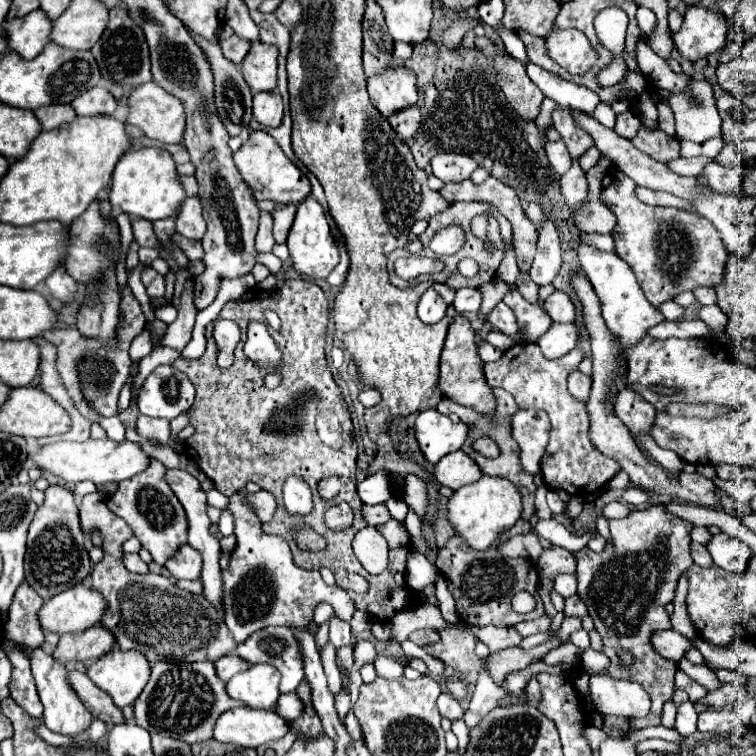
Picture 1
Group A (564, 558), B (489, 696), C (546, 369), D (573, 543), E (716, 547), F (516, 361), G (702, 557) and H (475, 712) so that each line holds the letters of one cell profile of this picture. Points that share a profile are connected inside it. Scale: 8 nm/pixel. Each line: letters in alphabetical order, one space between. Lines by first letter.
A
B H
C F
D
E
G

